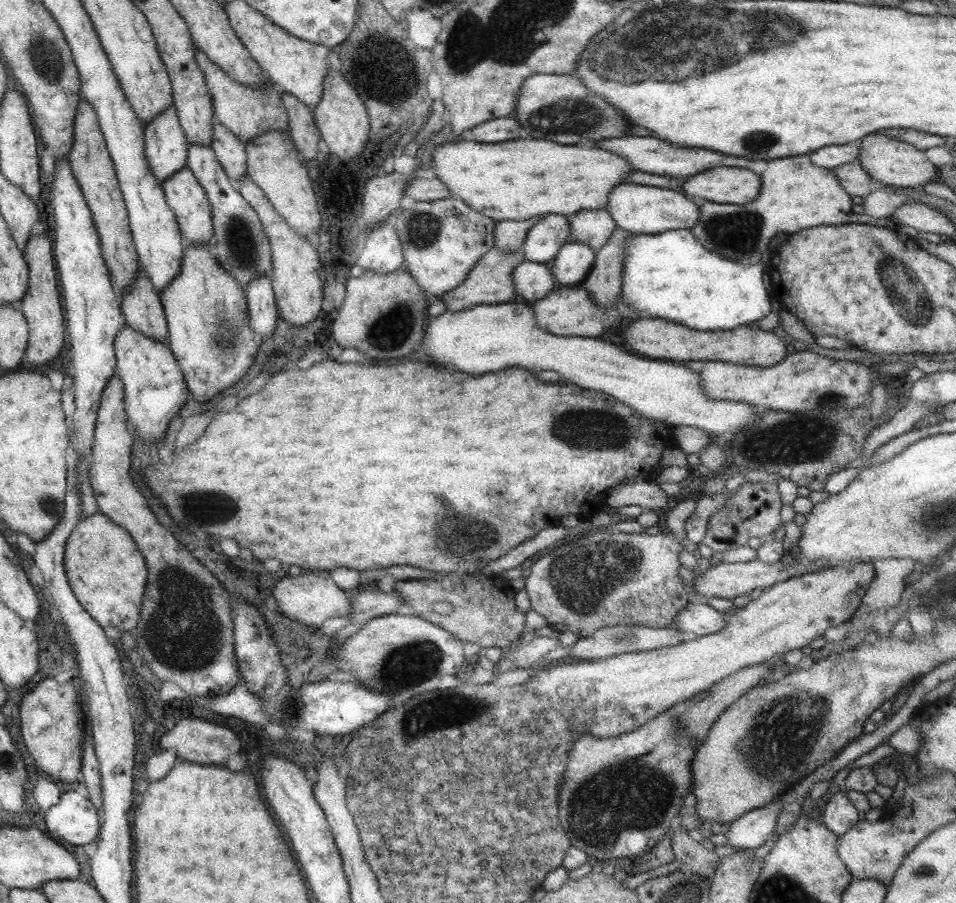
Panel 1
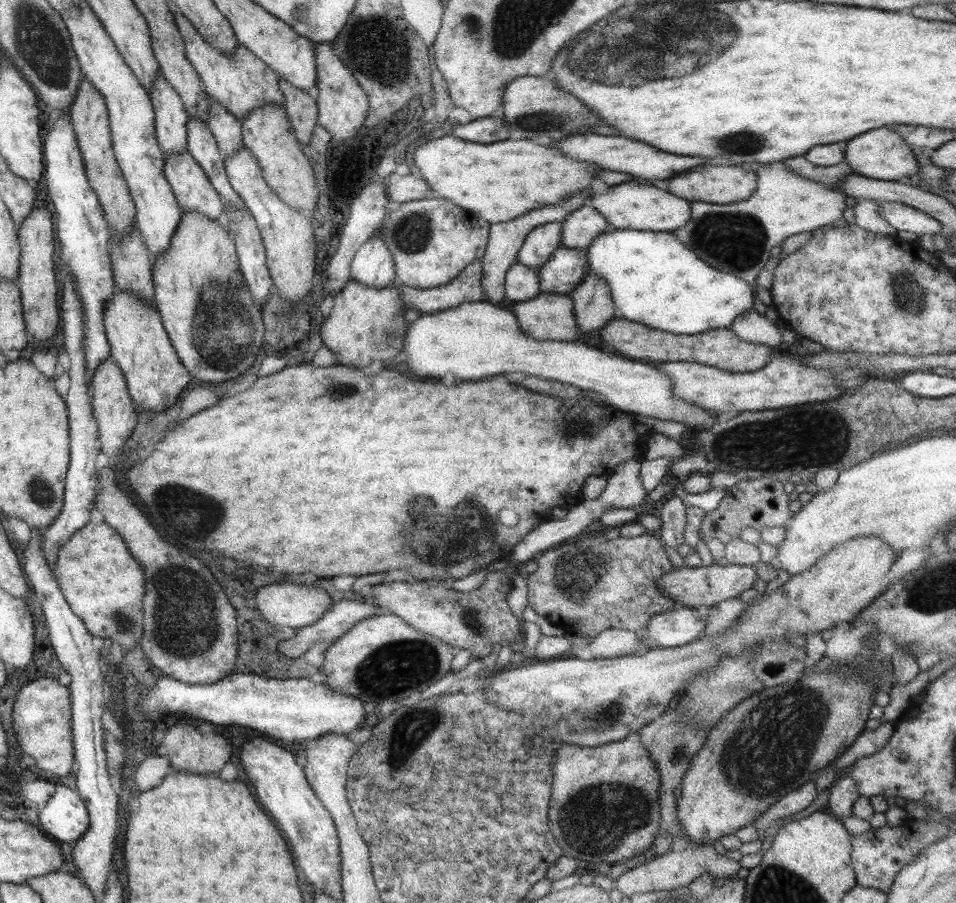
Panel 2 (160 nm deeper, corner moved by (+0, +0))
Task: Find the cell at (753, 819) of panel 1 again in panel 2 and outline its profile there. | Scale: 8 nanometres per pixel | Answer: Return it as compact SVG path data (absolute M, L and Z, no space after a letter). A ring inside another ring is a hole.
M814 780L804 782L799 788L783 795L777 802L767 807L767 810L755 820L751 825L757 828L758 838L763 840L764 830L771 820L778 820L781 817L795 814L799 810L805 810L817 796L816 784Z

